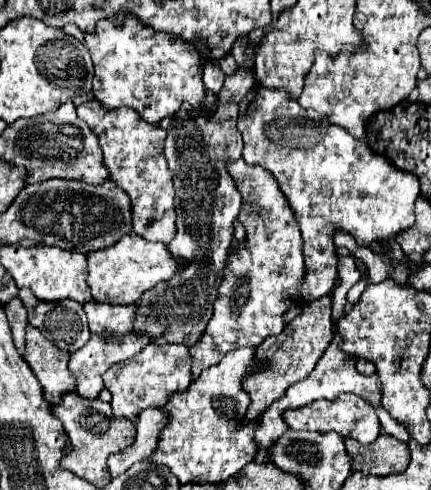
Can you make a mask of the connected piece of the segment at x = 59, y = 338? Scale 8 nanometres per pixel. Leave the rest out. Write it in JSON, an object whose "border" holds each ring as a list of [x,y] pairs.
{"border":[[[24,291],[18,295],[28,311],[28,323],[38,327],[44,337],[54,341],[60,349],[74,353],[90,339],[88,321],[82,305],[76,301],[60,301],[46,305],[38,299],[24,299]]]}

